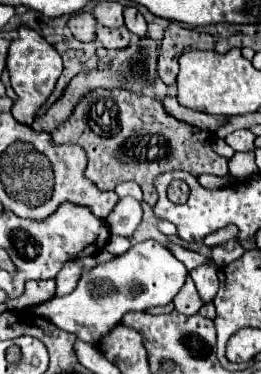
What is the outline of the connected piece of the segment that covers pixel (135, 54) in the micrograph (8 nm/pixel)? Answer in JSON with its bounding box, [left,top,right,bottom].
[31,36,157,132]

